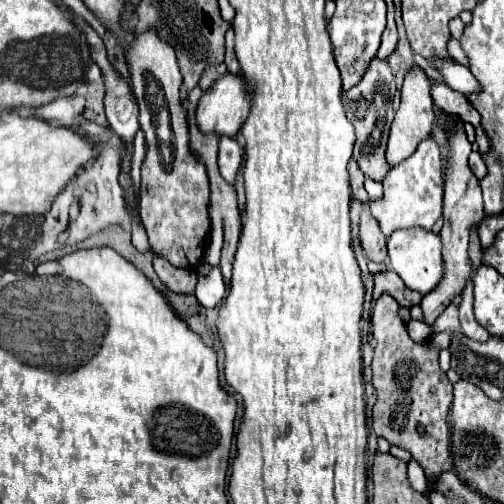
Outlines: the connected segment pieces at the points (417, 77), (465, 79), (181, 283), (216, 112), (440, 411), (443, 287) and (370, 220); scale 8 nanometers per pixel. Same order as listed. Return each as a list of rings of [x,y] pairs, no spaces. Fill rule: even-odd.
[[[414,62],[408,68],[406,76],[404,76],[404,86],[400,90],[400,108],[398,108],[396,118],[392,122],[392,128],[390,128],[390,140],[388,140],[386,156],[388,156],[388,162],[392,166],[396,166],[404,158],[408,158],[416,150],[416,146],[418,146],[416,142],[420,142],[420,140],[424,140],[424,138],[430,136],[432,122],[436,118],[434,102],[432,102],[432,96],[430,96],[430,88],[432,88],[432,82],[424,74],[424,70]]]
[[[432,60],[432,64],[440,70],[440,74],[446,78],[446,84],[452,90],[458,90],[462,94],[478,94],[480,92],[480,82],[476,82],[476,78],[470,74],[468,68],[464,68],[458,62],[450,62],[450,60]]]
[[[154,258],[154,270],[156,270],[158,278],[172,292],[194,292],[194,286],[196,286],[196,274],[194,272],[174,270],[174,266],[170,266],[162,258]]]
[[[224,74],[200,98],[196,120],[204,134],[234,136],[250,112],[250,90],[242,74]]]
[[[382,294],[372,306],[372,336],[374,336],[374,358],[372,358],[372,384],[376,388],[376,404],[372,408],[372,430],[378,438],[386,438],[390,444],[400,446],[412,454],[412,458],[422,466],[426,474],[426,482],[434,488],[440,474],[452,470],[452,454],[450,454],[450,426],[448,426],[448,410],[452,404],[452,384],[446,374],[438,366],[440,348],[430,346],[430,342],[414,344],[408,336],[404,322],[398,316],[398,302],[390,294]]]
[[[448,114],[448,118],[454,120],[454,128],[450,124],[444,124],[444,132],[448,134],[448,158],[444,164],[444,226],[440,232],[442,244],[444,244],[444,278],[438,284],[438,288],[426,296],[422,296],[420,308],[424,312],[426,324],[434,324],[434,320],[446,310],[446,306],[464,290],[466,282],[472,276],[472,262],[468,258],[468,238],[470,232],[484,220],[484,204],[482,204],[482,190],[480,180],[472,174],[468,168],[468,154],[470,142],[466,140],[466,132],[462,128],[462,120],[456,114]]]
[[[364,210],[360,214],[360,222],[358,222],[358,238],[360,244],[366,252],[366,256],[372,262],[388,262],[388,252],[386,252],[386,236],[380,232],[376,218]]]

